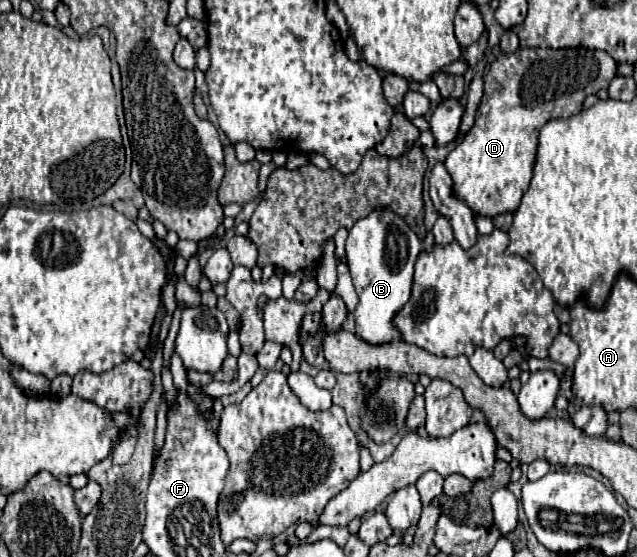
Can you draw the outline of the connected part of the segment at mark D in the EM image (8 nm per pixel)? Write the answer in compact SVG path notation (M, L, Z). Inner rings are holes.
M520 48L514 54L498 56L498 60L490 66L490 72L484 76L484 96L478 106L474 126L446 158L446 170L454 180L456 196L460 196L476 214L482 216L494 218L502 212L514 212L530 186L540 128L552 118L570 118L578 114L588 94L608 88L610 80L616 76L616 66L618 64L614 58L610 58L606 52L588 48Z

